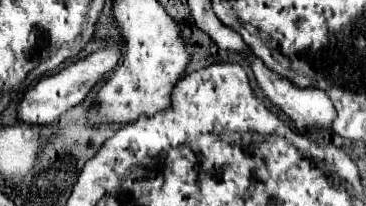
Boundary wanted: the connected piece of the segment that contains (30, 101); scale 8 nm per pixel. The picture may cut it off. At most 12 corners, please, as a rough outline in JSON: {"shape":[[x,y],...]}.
{"shape":[[111,44],[37,82],[17,120],[47,126],[117,66]]}

